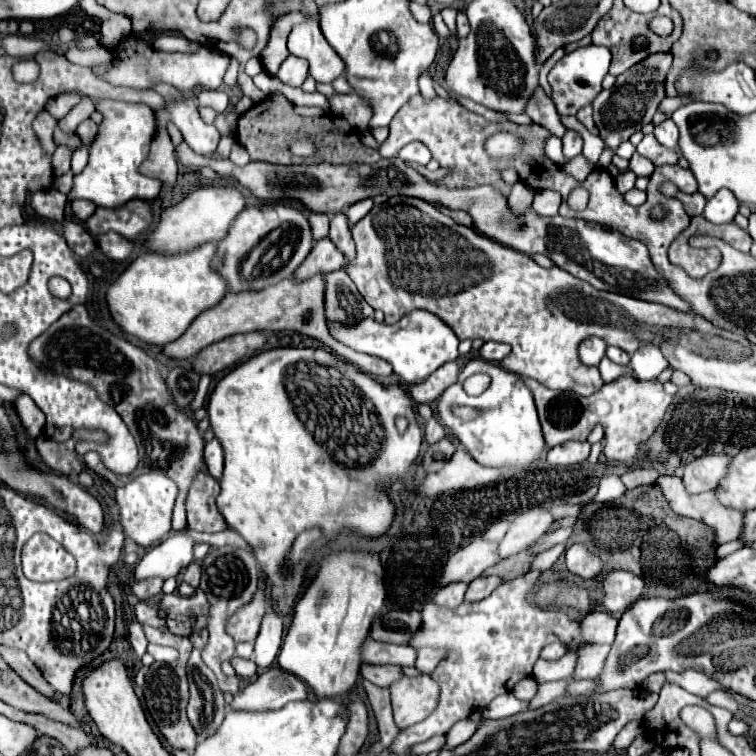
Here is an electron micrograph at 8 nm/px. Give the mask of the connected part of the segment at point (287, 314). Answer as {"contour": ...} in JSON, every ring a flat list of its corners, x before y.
{"contour":[[315,274,307,280,295,280,293,276,277,282,275,286,263,288,263,290,247,290,247,292,229,292,227,298,219,306,213,306,211,310,205,310,203,316,195,318,195,322,187,328,187,334,183,338,167,344,163,352,171,358,193,358,199,354,205,346,219,342,227,336,243,334,243,332,255,332,255,330,273,330,273,332,295,332,301,336,309,336,327,348,331,348,337,356,351,362,353,366,359,366,361,372,369,374,371,378,387,378,393,370,389,362,383,362,375,356,359,354,343,344,339,344,327,330,325,324,325,274]]}

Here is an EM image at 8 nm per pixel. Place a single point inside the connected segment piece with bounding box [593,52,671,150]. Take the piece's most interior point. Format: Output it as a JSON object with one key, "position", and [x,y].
{"position":[619,112]}

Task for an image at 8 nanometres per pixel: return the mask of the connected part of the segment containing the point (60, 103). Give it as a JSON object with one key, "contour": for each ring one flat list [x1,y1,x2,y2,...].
{"contour":[[57,96,57,98,51,98,51,100,47,102,45,110,47,110,53,118,61,120,73,106,75,106,75,96]]}

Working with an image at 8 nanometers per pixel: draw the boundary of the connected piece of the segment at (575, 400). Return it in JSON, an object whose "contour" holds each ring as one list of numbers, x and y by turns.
{"contour":[[619,376,617,380,603,384,599,392,587,398,573,392,549,390,531,378,523,378,523,380,527,382,527,386,535,396,547,450,567,440,585,442,589,432,597,424,601,424,605,430,605,448,603,448,605,458,611,462,623,462,623,464,629,464,639,456,641,444,645,444,655,434,655,430,665,420,669,406,673,404,673,398,663,390,663,384,659,380,641,382,633,376]]}

